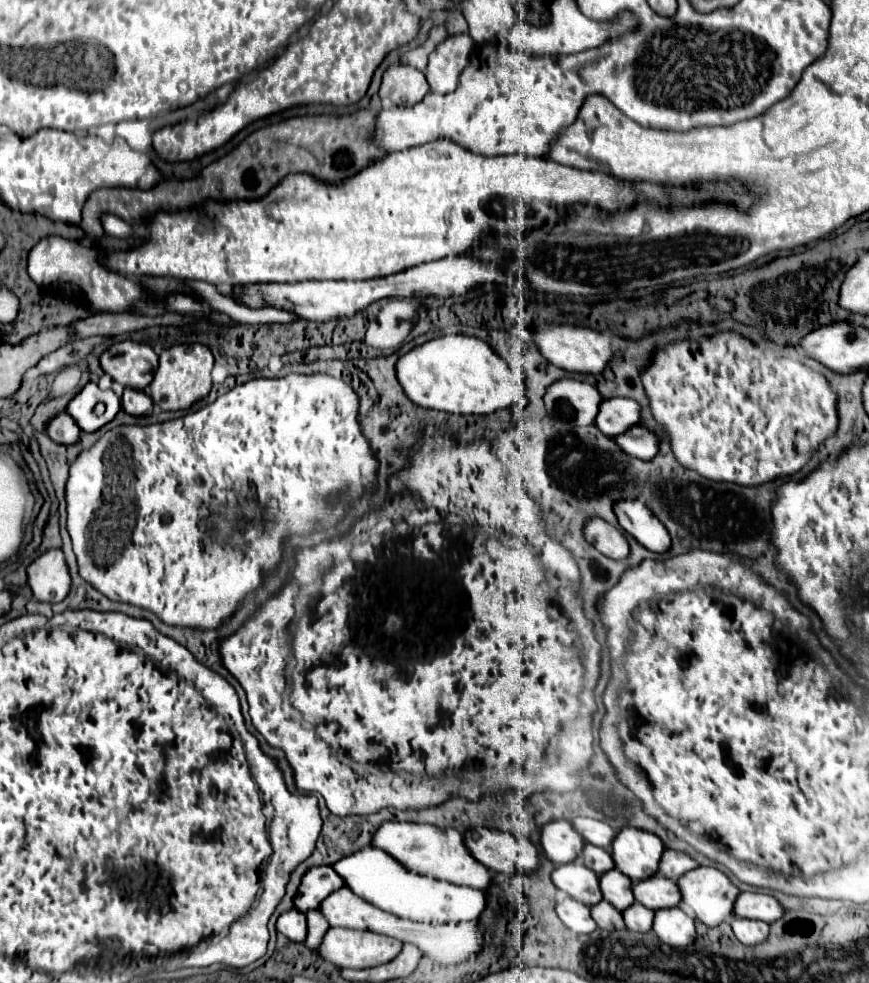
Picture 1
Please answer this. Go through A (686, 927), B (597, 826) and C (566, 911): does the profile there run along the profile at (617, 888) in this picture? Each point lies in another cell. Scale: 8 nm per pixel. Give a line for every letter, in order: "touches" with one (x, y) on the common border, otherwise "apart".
A: apart
B: apart
C: apart

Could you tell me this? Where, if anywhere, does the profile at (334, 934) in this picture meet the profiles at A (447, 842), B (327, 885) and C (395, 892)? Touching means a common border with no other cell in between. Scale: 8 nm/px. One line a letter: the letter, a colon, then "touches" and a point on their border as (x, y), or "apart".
A: apart
B: apart
C: apart

